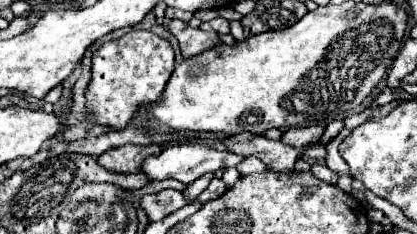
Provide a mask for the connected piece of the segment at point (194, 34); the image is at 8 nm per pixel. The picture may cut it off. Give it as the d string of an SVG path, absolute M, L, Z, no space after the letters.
M172 19L168 29L178 39L182 57L192 57L192 55L198 55L198 53L202 53L206 49L212 49L212 47L220 45L218 33L202 31L202 29L192 29L188 23L184 23L180 19Z

